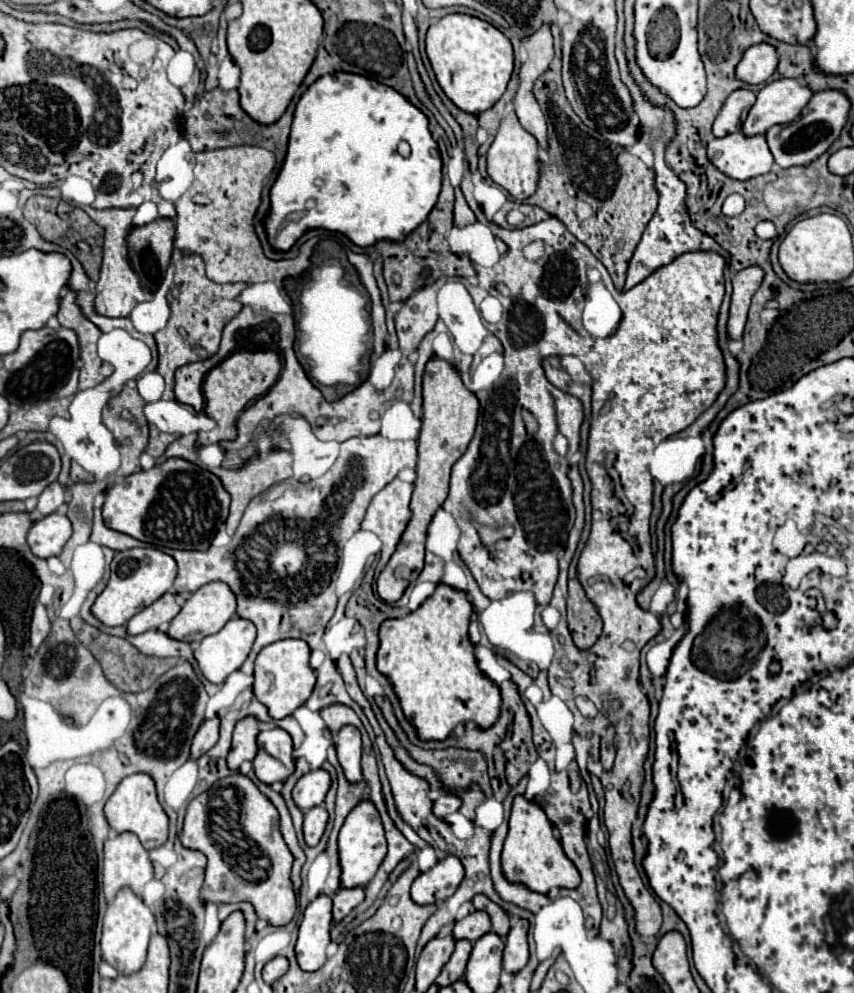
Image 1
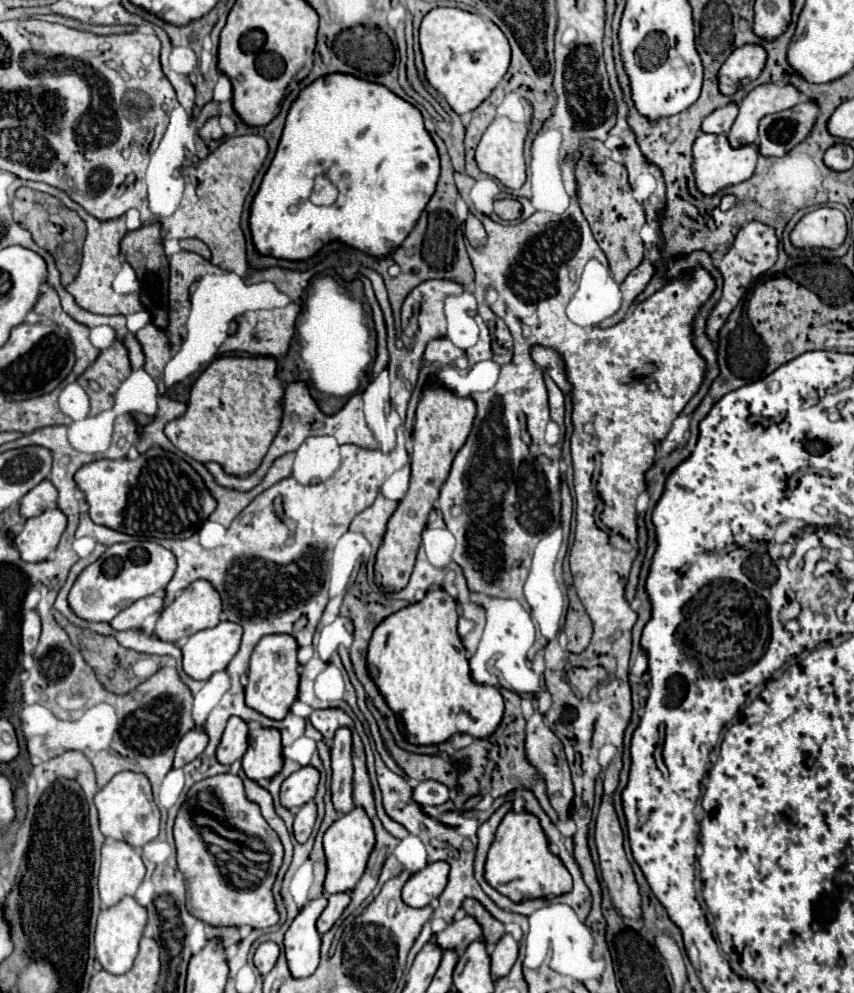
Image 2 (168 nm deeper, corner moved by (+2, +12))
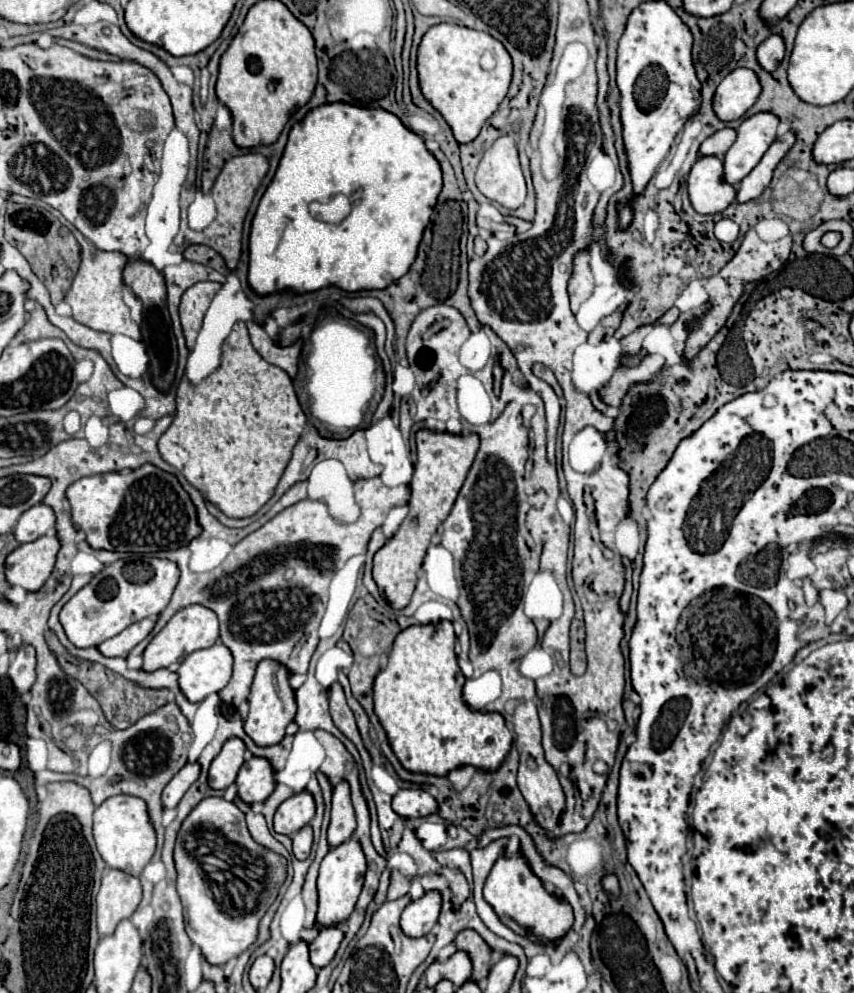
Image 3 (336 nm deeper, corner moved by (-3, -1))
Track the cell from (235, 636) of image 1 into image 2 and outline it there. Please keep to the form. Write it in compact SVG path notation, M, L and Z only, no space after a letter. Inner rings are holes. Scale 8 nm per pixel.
M221 622L215 628L193 634L181 648L183 672L193 680L207 680L211 674L225 670L237 654L241 636L241 626L233 622Z

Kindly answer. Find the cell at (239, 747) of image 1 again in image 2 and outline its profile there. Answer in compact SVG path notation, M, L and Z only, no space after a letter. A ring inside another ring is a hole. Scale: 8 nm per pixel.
M233 716L227 722L221 744L217 746L217 752L215 752L219 764L233 764L235 760L241 760L247 748L247 732L249 732L247 724L241 718Z

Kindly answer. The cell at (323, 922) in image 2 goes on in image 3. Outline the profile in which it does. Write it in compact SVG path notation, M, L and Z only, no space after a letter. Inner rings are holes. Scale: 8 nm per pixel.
M330 925L330 929L320 929L318 937L310 943L310 961L316 967L326 967L338 951L342 937L344 931L338 925Z

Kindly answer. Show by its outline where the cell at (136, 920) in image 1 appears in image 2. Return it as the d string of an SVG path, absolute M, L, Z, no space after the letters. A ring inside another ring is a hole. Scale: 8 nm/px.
M125 896L113 908L105 908L99 914L97 930L95 930L95 958L109 974L125 974L133 966L133 960L139 950L139 940L143 936L143 928L147 924L147 910L135 902L135 898Z

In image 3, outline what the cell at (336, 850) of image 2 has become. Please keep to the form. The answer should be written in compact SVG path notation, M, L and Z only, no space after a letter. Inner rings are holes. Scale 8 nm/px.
M350 837L350 841L344 841L342 845L328 851L324 861L320 863L320 875L318 875L318 895L320 895L318 917L316 917L318 925L322 927L338 925L350 917L362 891L364 873L366 873L366 855L362 853L362 845L356 837Z

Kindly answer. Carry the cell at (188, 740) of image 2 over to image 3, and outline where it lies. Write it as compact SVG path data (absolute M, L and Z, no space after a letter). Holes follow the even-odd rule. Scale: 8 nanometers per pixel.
M198 761L196 763L186 763L174 777L172 781L164 787L164 793L162 793L162 803L164 807L176 807L182 799L182 795L186 793L186 789L198 779L200 775L200 765Z

